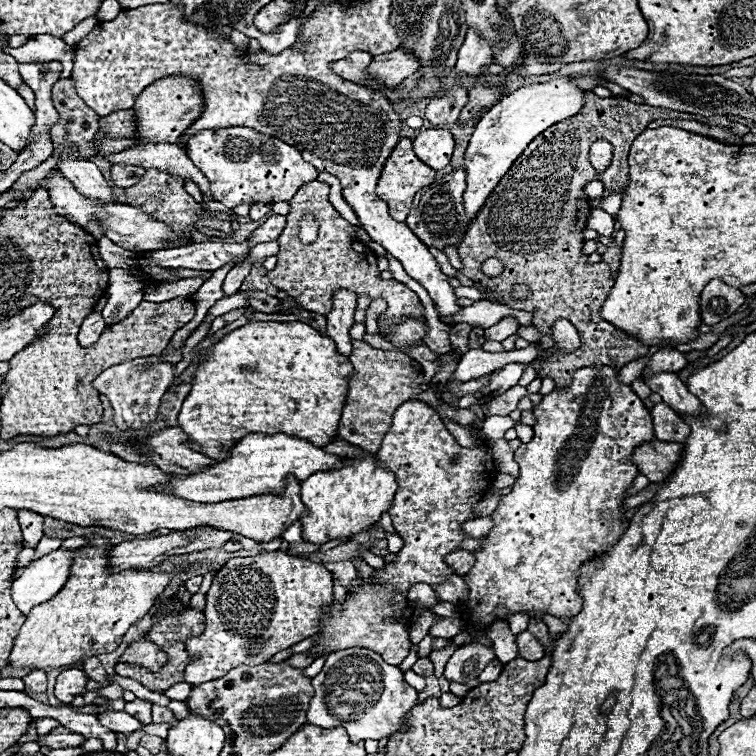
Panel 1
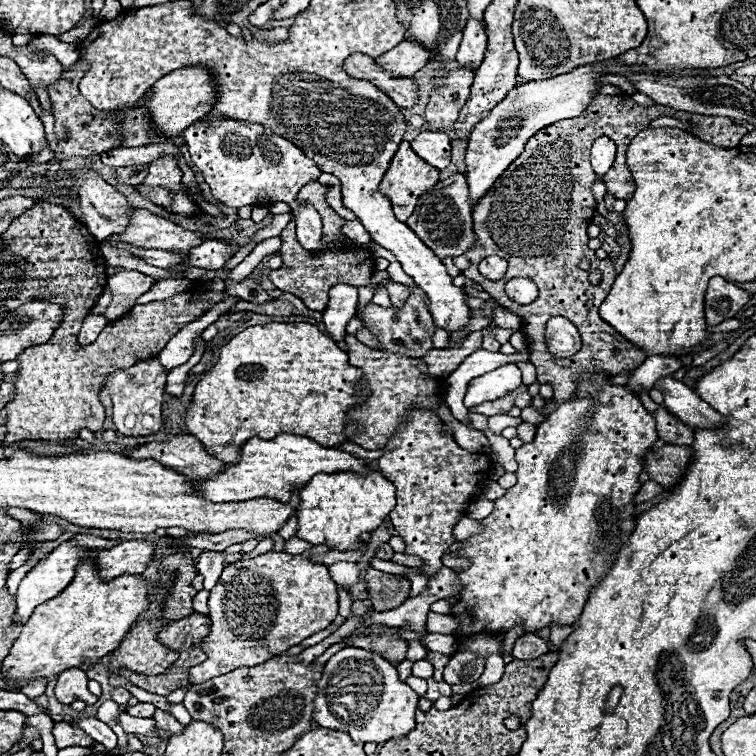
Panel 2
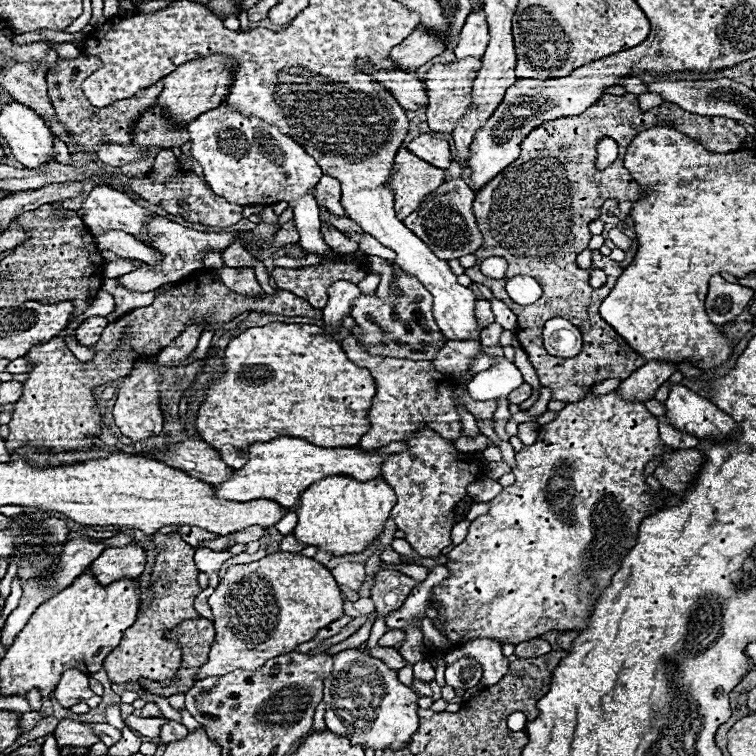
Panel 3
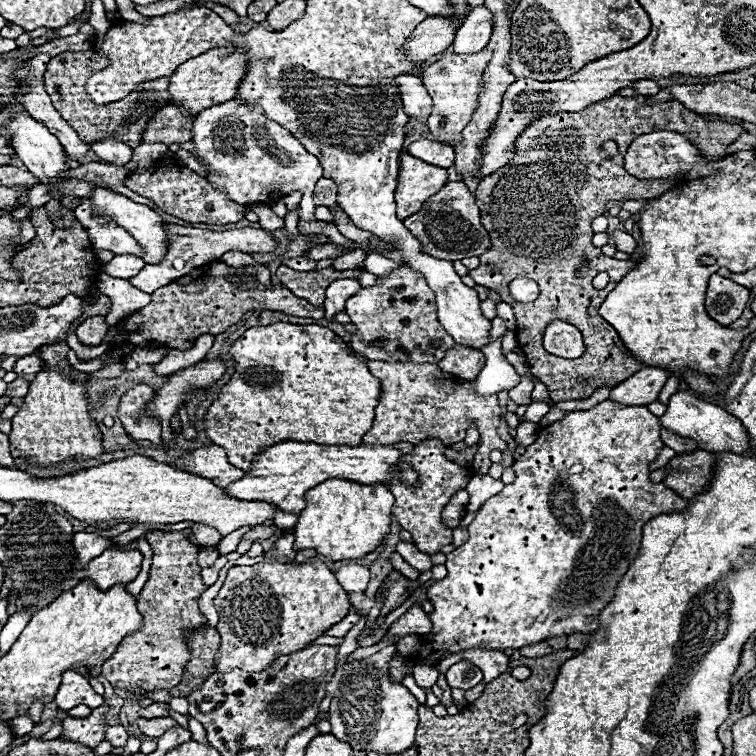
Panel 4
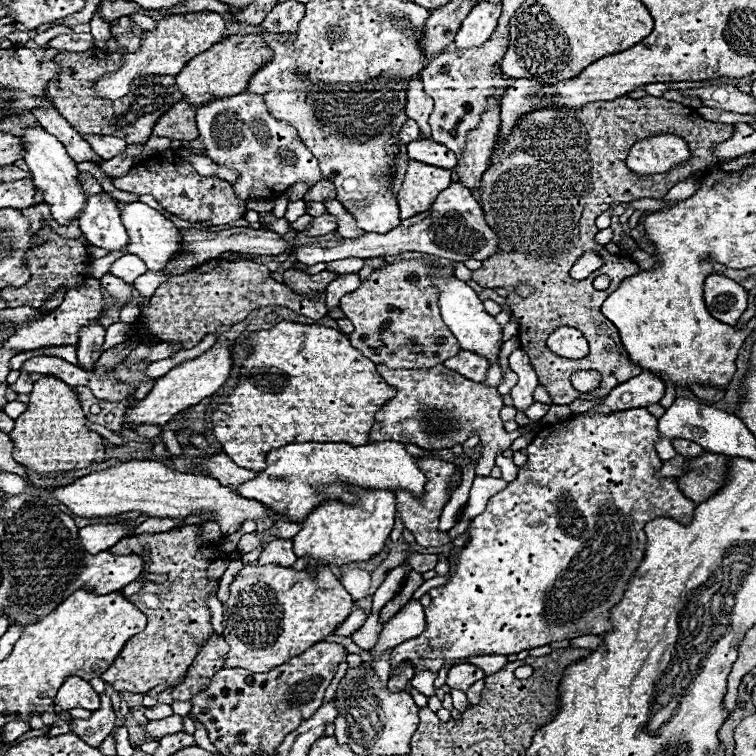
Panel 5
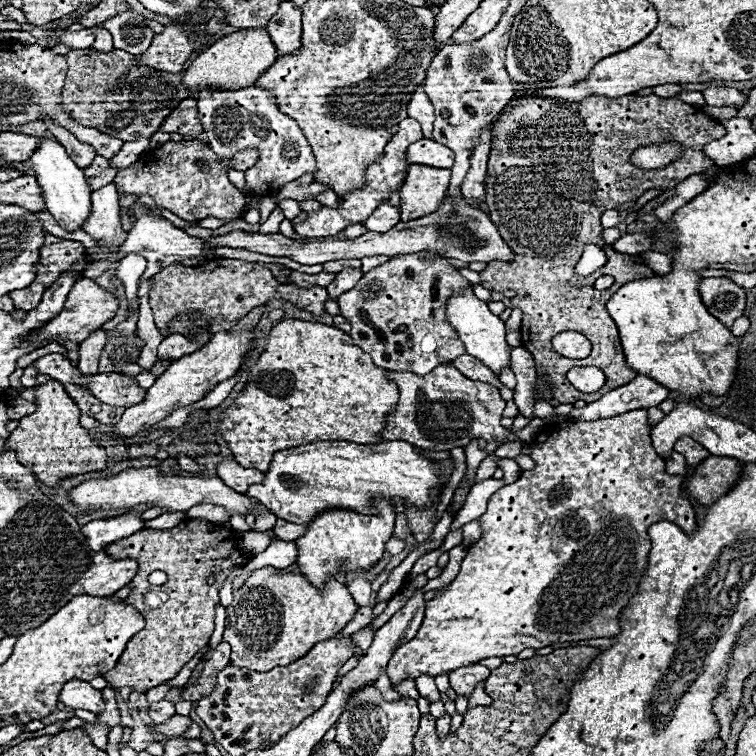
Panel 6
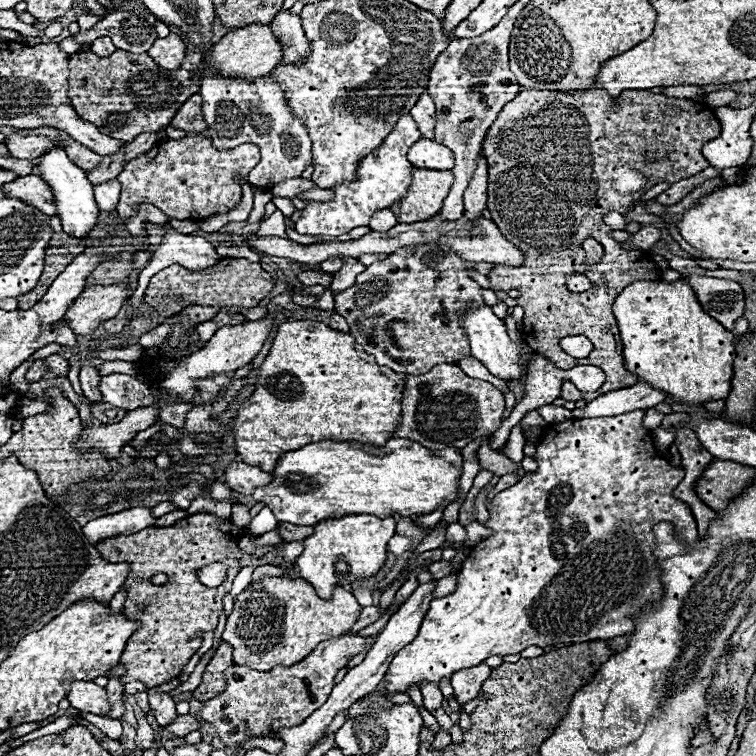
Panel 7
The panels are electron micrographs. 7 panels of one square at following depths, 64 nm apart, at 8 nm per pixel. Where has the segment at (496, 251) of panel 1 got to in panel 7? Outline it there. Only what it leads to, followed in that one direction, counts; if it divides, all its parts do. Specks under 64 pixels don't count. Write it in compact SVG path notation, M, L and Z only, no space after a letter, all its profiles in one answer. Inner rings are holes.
M526 88L502 108L498 118L490 126L482 144L482 156L488 164L488 210L500 232L508 240L518 244L518 248L522 248L526 254L524 264L518 268L504 264L496 264L492 268L492 272L488 274L492 290L520 290L522 296L518 298L518 306L524 308L522 338L532 348L532 352L546 356L562 370L570 370L578 364L592 364L602 368L606 374L606 382L596 392L582 392L572 382L564 382L560 398L590 402L594 400L594 396L602 396L602 392L624 386L628 388L638 380L622 364L622 342L616 318L612 314L612 304L626 286L638 280L662 280L662 270L652 260L652 252L622 248L622 244L610 236L612 228L604 224L604 216L608 212L626 214L636 202L640 202L640 198L644 196L642 192L650 190L652 186L660 182L674 184L708 168L708 162L702 156L702 146L708 140L718 138L720 132L722 130L714 108L710 108L708 104L700 104L688 98L670 98L664 94L654 94L650 90L630 90L622 92L618 104L614 106L610 94L600 88L574 94ZM666 104L678 106L682 112L676 116L664 116L662 110ZM620 164L640 170L646 176L646 186L634 194L620 196L612 188L612 172L620 168ZM590 236L604 246L604 256L598 264L586 266L586 252L582 248L582 242ZM586 270L590 282L598 284L604 280L604 284L592 286L590 290L580 294L568 292L566 278L574 272L584 274ZM574 334L586 336L592 342L594 348L588 358L572 358L560 348L560 340Z

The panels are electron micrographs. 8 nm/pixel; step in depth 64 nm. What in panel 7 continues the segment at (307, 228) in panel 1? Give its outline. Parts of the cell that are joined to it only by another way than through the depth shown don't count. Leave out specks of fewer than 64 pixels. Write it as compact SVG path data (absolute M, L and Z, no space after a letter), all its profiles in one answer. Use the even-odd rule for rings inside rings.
M208 68L202 76L202 110L214 146L234 148L238 144L252 142L258 144L262 152L262 162L258 162L258 166L248 174L248 182L256 188L272 188L286 178L296 178L312 162L308 130L302 120L292 114L284 90L278 86L280 84L270 74L254 80L242 80L224 78Z

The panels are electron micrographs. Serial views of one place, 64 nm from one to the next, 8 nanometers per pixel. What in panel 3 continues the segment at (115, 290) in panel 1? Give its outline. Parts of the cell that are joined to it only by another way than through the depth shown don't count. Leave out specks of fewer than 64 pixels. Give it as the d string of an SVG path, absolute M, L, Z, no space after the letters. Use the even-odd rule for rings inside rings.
M156 216L148 222L148 240L154 248L158 248L164 256L162 264L156 264L156 266L146 266L146 268L140 268L132 274L126 274L126 276L120 276L118 280L128 288L128 290L136 290L136 292L152 292L168 282L178 282L182 280L184 276L188 276L190 272L198 270L202 260L204 260L204 254L208 250L218 250L218 252L224 252L232 242L240 242L244 248L266 248L266 242L262 242L254 232L236 232L236 234L216 234L216 232L198 232L198 230L192 230L192 228L184 228L176 222L170 222L162 216Z

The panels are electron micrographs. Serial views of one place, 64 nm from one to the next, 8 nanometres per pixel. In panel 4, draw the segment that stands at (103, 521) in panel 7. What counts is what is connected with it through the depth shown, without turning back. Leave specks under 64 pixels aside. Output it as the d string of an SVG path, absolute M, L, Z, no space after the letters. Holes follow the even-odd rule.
M76 532L74 534L74 550L76 550L76 562L86 564L86 560L92 560L94 556L100 556L104 550L112 548L114 542L108 536L100 536L96 532Z

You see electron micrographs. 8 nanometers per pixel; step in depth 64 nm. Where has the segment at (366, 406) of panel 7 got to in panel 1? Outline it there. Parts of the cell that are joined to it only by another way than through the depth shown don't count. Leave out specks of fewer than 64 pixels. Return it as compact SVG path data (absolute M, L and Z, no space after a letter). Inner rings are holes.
M252 322L226 334L206 352L208 360L198 364L192 390L178 414L178 424L188 434L194 450L202 450L214 460L224 460L236 440L254 432L266 436L286 432L288 436L314 440L314 445L321 448L338 438L340 414L348 394L348 376L354 368L344 354L336 352L336 344L328 336L322 336L304 322Z

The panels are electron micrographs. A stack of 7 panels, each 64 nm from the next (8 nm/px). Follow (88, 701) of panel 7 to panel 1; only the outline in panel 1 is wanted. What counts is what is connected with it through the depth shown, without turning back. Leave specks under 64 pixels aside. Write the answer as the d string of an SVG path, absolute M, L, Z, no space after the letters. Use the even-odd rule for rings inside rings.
M70 668L60 672L60 676L56 678L56 686L54 686L54 696L64 702L70 704L76 696L84 696L86 694L86 680L88 676L78 670L78 668Z

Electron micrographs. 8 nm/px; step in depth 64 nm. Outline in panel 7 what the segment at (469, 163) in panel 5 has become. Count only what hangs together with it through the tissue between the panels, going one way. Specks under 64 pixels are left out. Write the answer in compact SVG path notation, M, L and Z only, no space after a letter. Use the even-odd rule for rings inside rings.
M478 158L478 168L464 192L464 216L476 220L486 210L486 160Z

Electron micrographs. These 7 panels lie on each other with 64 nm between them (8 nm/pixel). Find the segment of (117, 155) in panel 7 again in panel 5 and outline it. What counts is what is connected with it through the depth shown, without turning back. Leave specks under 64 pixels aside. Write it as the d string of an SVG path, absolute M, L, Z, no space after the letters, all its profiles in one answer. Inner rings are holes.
M82 172L82 188L86 190L88 196L92 196L94 192L102 192L102 182L100 176L96 176L94 172Z

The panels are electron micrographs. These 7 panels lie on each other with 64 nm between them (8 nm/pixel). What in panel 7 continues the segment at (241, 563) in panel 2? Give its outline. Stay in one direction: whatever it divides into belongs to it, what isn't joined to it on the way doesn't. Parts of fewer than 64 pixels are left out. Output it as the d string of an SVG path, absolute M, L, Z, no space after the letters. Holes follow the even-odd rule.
M280 576L280 578L264 578L260 584L250 584L244 592L236 596L234 610L226 620L226 628L222 634L222 640L234 646L234 662L268 672L274 666L294 666L302 662L322 640L330 640L332 636L342 636L346 634L358 620L362 612L362 606L358 600L344 588L334 590L332 600L322 600L316 596L316 590L302 578L290 578L290 576Z

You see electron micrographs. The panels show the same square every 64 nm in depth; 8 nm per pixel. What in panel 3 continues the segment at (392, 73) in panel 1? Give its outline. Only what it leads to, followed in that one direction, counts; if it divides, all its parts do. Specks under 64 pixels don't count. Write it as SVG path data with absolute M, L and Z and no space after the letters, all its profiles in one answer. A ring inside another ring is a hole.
M418 26L418 28L414 28L414 32L402 44L394 46L390 56L398 64L400 70L414 72L422 64L430 62L434 56L444 52L446 50L446 40L448 40L446 36L432 34L426 28Z

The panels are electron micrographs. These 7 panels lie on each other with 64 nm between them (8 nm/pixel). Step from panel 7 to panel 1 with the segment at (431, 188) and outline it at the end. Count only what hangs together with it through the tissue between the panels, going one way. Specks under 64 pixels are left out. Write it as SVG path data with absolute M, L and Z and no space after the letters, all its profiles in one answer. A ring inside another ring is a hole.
M400 138L398 146L394 148L394 152L390 154L390 158L384 164L384 170L382 170L380 180L378 180L376 194L382 200L386 200L386 204L390 208L390 214L394 216L394 220L404 222L408 218L410 210L412 210L412 200L414 200L416 192L420 192L424 186L432 184L434 178L436 178L436 170L432 170L430 166L422 164L422 160L418 160L418 156L412 150L412 140L410 138Z

